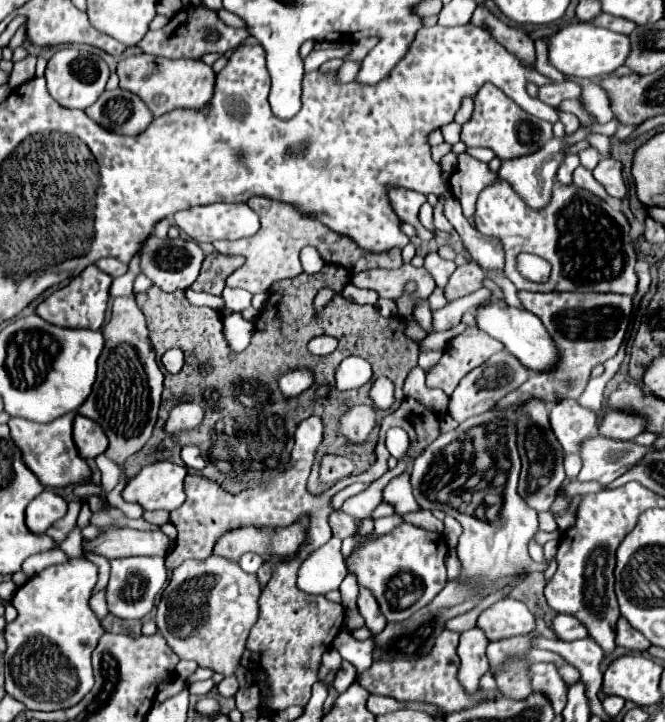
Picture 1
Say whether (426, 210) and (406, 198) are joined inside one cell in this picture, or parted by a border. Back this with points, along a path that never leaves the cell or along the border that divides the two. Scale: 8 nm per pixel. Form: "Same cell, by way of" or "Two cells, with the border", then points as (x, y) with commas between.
Two cells, with the border (427, 201), (420, 207), (419, 218), (420, 223), (422, 223), (422, 225), (432, 234), (432, 236)

